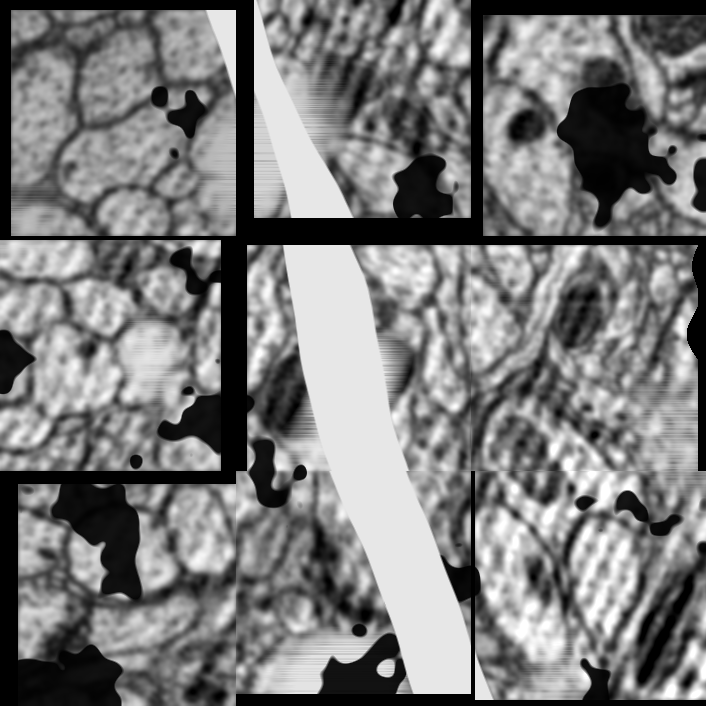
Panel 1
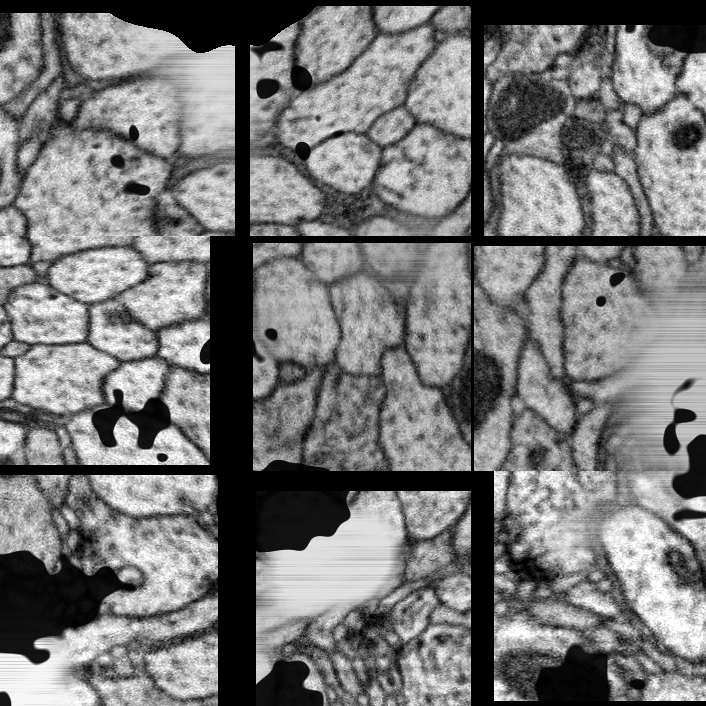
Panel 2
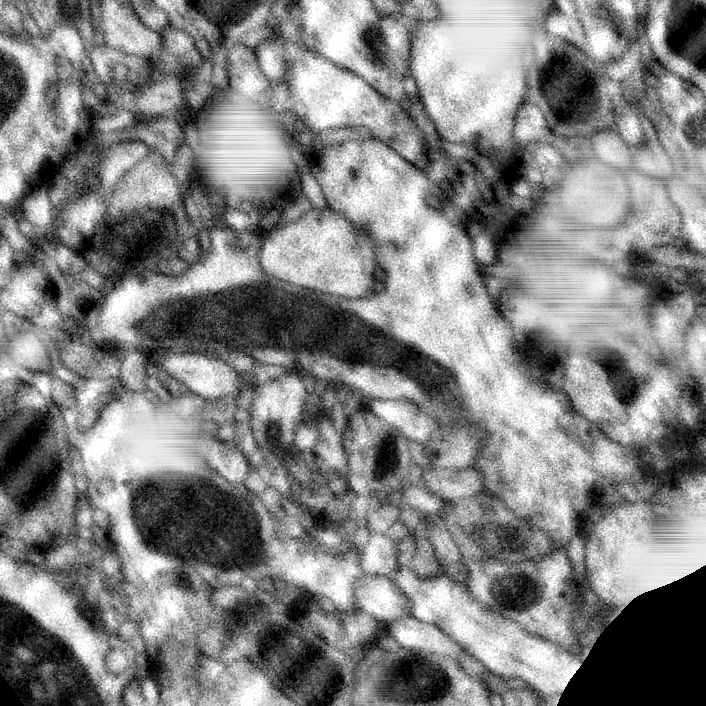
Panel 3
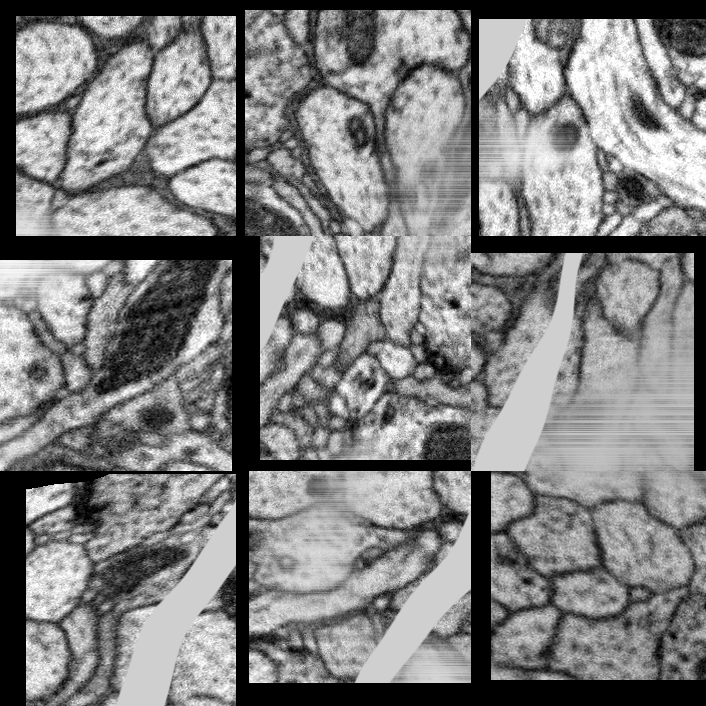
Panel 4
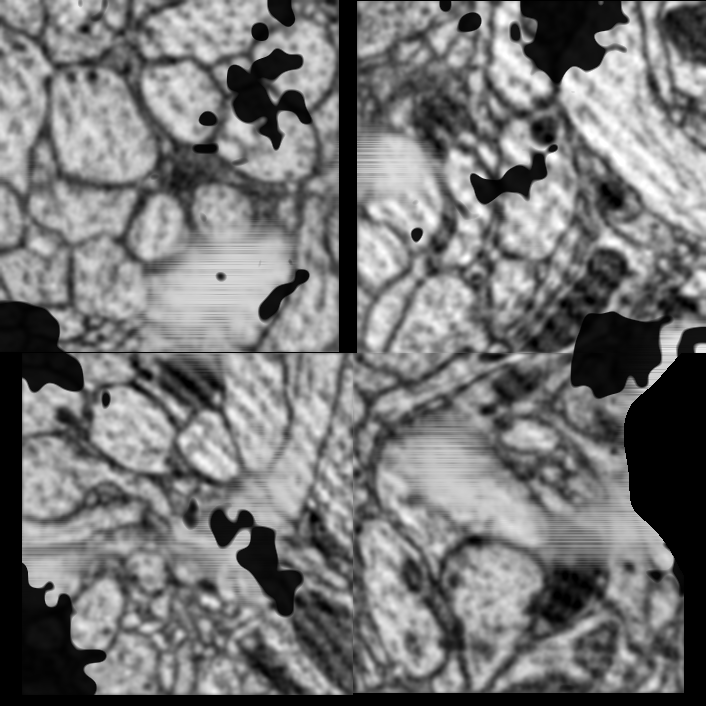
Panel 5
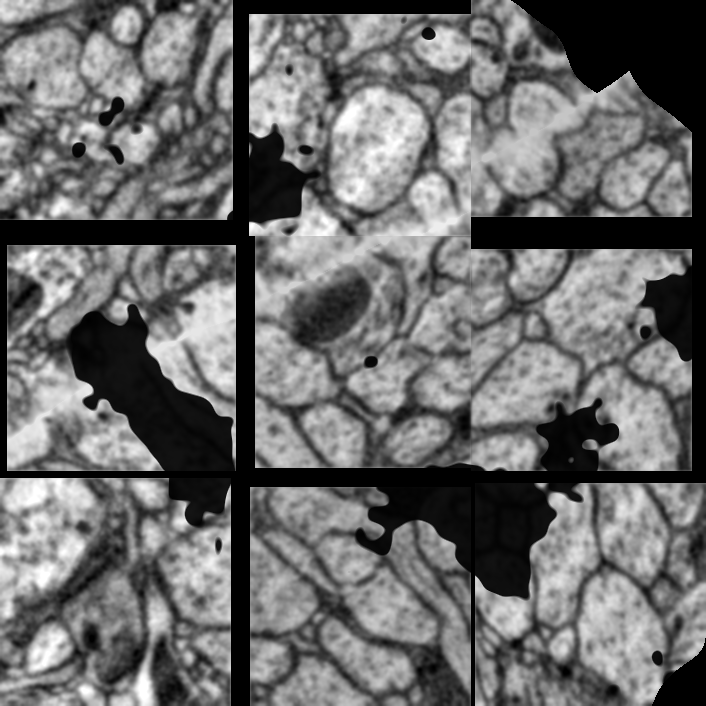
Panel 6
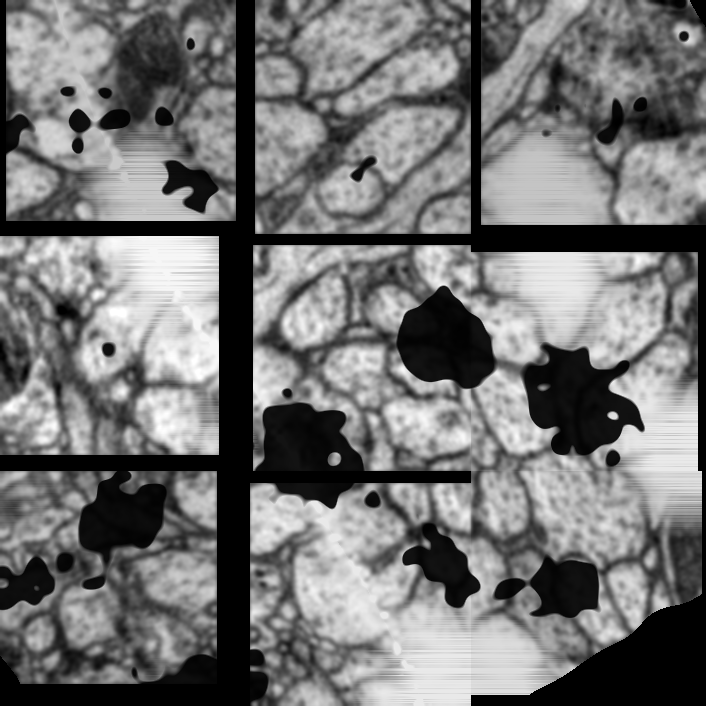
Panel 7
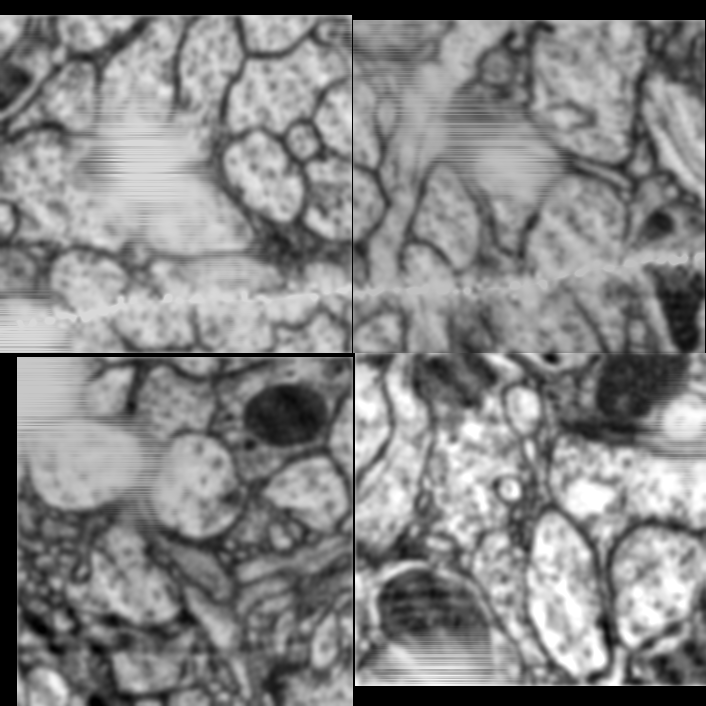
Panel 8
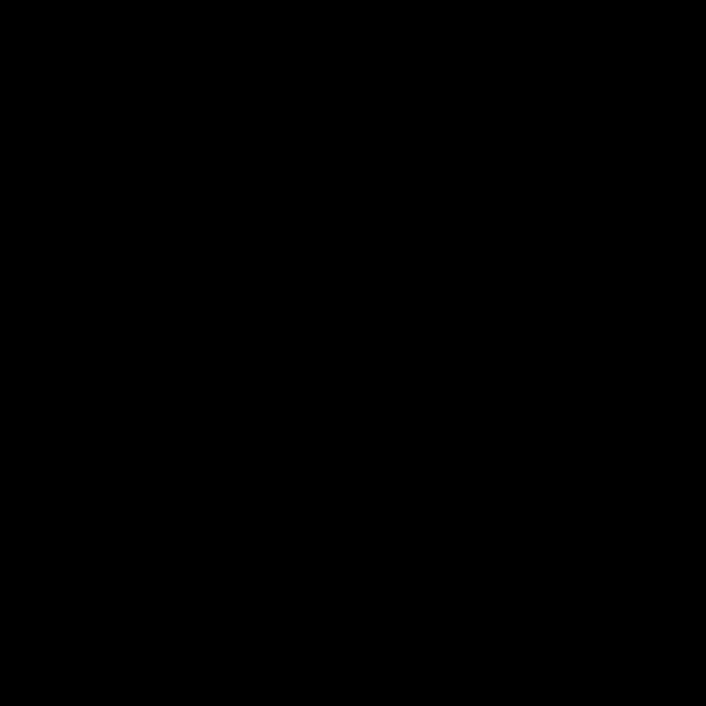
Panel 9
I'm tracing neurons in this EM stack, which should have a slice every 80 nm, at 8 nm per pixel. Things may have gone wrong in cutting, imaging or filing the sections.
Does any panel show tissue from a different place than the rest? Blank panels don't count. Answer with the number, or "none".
3

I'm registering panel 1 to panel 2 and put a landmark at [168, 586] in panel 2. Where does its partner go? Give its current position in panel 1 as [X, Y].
[25, 642]

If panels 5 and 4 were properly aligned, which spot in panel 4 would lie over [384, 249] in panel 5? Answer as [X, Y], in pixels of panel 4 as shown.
[637, 286]

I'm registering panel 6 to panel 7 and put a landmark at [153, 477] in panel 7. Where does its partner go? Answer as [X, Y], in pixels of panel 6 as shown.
[198, 212]

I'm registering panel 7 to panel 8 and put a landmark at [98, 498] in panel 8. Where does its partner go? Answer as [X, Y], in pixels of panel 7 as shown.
[301, 594]

